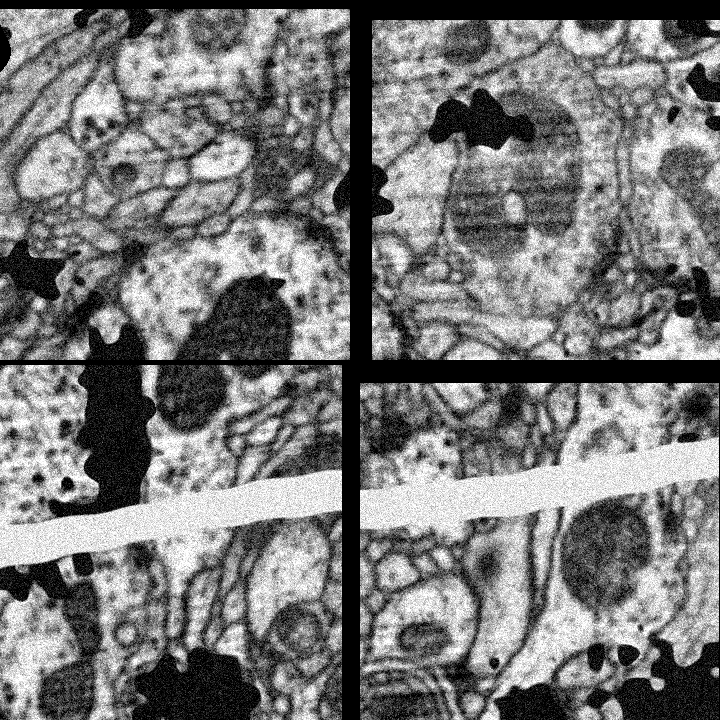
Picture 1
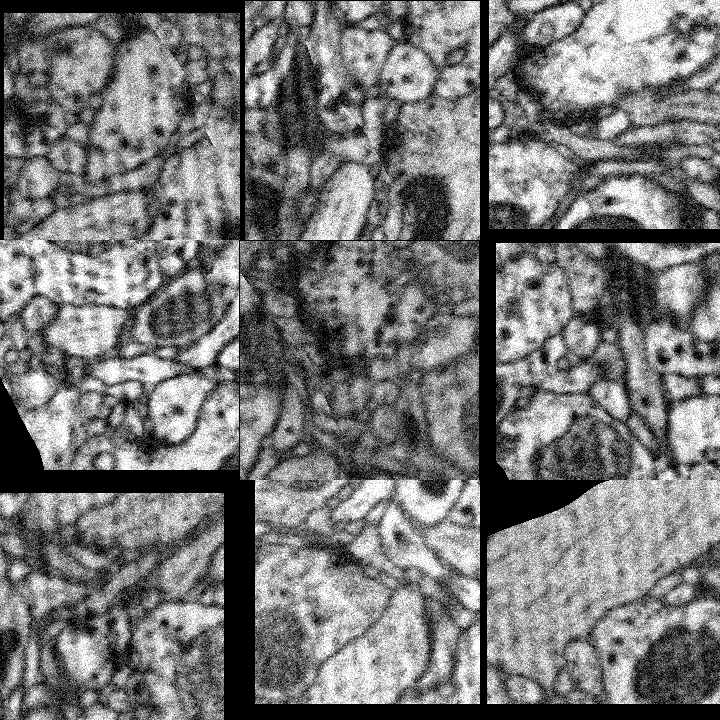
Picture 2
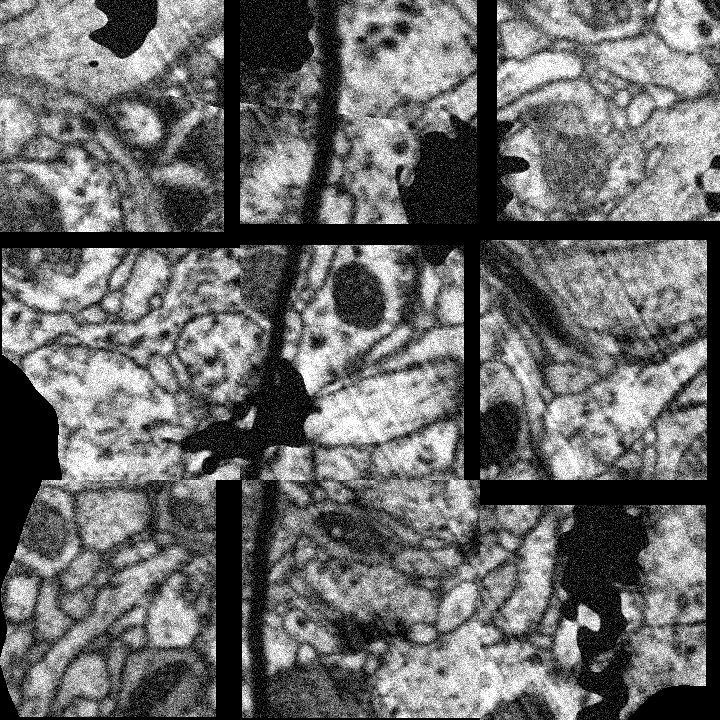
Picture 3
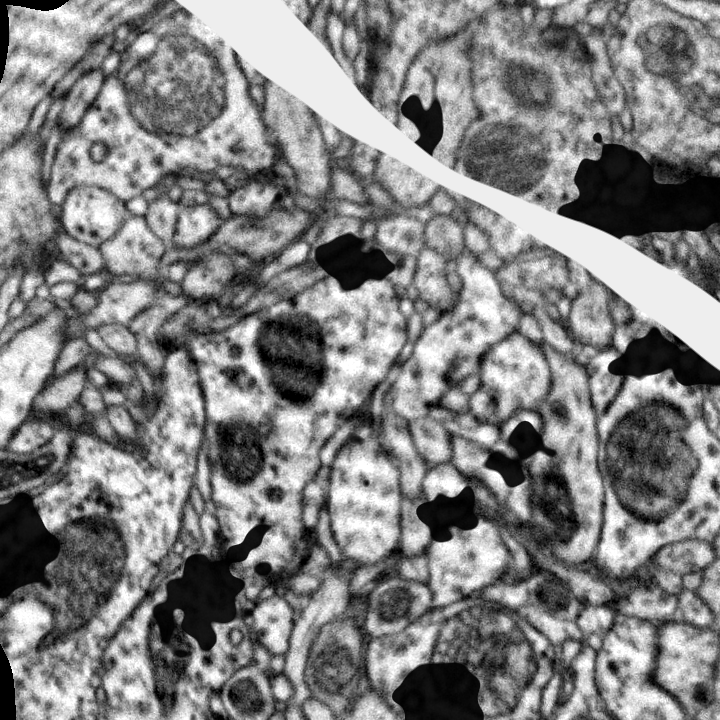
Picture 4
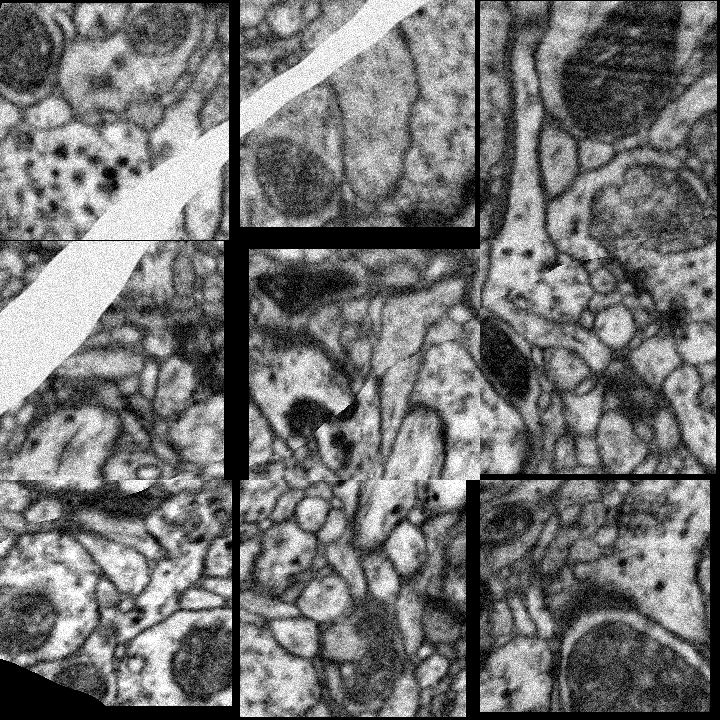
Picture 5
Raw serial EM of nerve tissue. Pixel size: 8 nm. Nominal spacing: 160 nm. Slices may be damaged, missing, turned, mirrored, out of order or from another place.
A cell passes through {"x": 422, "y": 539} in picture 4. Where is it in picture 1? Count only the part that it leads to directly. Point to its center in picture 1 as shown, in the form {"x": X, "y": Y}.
{"x": 337, "y": 598}

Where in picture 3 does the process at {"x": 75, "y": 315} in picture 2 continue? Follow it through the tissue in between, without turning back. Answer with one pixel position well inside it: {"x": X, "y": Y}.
{"x": 105, "y": 517}

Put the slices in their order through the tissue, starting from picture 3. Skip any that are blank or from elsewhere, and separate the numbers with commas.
3, 5, 2, 4, 1

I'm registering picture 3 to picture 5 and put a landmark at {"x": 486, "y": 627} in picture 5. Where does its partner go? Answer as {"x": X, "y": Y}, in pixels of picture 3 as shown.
{"x": 278, "y": 580}

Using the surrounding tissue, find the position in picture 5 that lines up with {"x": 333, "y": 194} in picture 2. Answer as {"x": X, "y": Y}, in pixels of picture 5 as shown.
{"x": 706, "y": 462}

